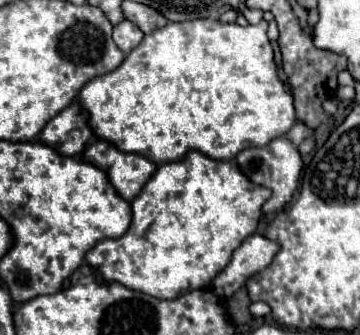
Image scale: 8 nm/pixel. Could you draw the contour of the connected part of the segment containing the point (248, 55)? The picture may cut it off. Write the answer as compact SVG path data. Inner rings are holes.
M196 19L168 23L144 35L140 45L126 55L118 69L92 79L80 91L78 103L88 115L90 129L98 139L116 149L138 153L158 165L182 161L190 151L200 151L210 159L232 161L240 149L268 145L268 141L282 137L296 123L296 111L292 95L276 75L266 29L266 21L240 27L236 23Z

